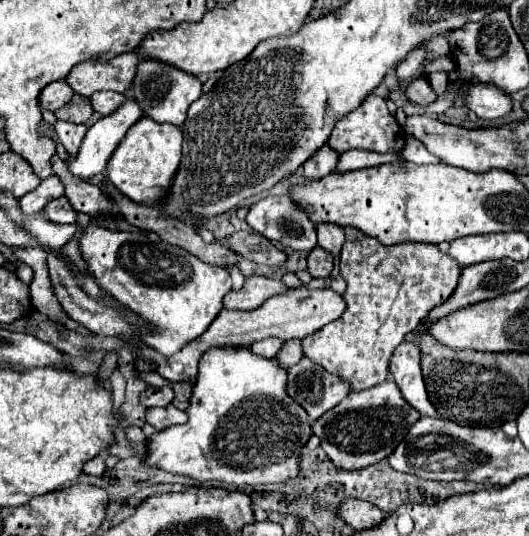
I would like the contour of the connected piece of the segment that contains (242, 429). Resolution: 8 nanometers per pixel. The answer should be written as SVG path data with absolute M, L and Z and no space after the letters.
M210 347L198 365L190 407L186 409L188 423L154 433L148 441L146 461L170 473L190 475L196 481L222 481L252 489L296 479L300 475L300 455L312 427L306 411L288 395L286 385L288 371L276 359L256 355L250 347Z

